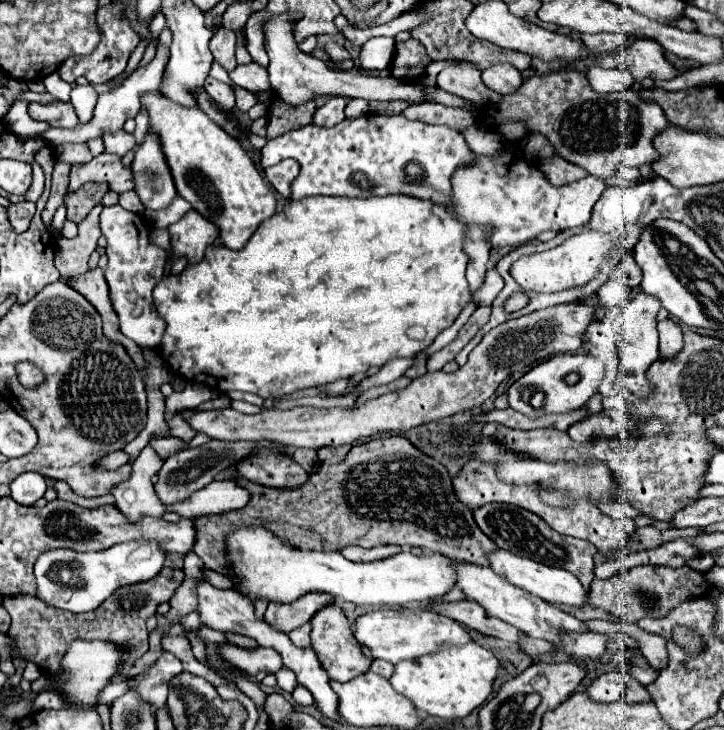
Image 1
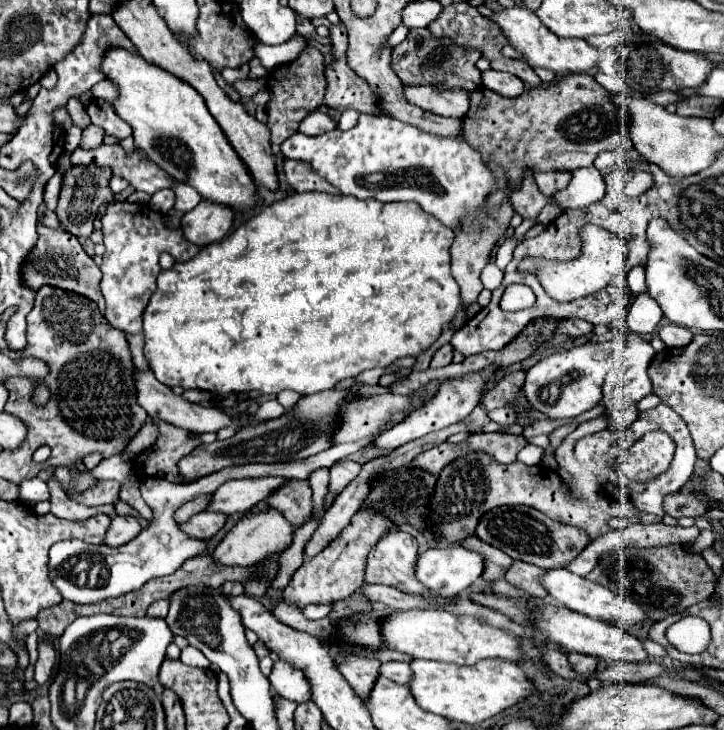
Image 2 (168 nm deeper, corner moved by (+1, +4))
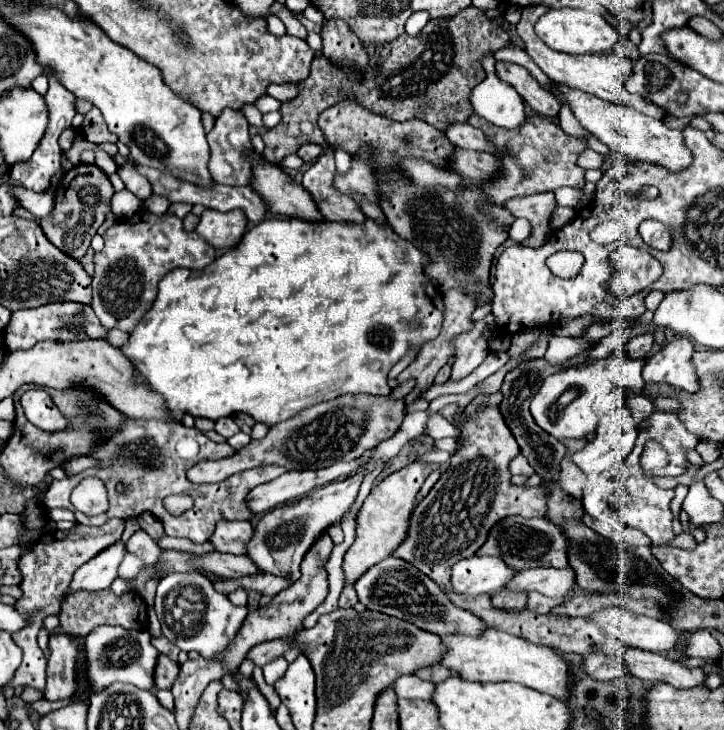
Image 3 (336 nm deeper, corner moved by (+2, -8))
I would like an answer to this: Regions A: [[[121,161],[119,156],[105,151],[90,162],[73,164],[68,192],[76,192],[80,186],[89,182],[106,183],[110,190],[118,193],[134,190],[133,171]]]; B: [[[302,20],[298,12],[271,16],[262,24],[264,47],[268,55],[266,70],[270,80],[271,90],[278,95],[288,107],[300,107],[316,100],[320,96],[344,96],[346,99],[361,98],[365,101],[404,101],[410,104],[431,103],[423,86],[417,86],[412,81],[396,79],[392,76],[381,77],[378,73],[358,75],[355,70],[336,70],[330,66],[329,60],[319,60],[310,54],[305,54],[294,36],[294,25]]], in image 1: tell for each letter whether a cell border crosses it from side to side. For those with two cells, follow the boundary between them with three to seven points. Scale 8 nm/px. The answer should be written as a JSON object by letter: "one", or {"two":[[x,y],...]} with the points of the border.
{"A":"one","B":"one"}

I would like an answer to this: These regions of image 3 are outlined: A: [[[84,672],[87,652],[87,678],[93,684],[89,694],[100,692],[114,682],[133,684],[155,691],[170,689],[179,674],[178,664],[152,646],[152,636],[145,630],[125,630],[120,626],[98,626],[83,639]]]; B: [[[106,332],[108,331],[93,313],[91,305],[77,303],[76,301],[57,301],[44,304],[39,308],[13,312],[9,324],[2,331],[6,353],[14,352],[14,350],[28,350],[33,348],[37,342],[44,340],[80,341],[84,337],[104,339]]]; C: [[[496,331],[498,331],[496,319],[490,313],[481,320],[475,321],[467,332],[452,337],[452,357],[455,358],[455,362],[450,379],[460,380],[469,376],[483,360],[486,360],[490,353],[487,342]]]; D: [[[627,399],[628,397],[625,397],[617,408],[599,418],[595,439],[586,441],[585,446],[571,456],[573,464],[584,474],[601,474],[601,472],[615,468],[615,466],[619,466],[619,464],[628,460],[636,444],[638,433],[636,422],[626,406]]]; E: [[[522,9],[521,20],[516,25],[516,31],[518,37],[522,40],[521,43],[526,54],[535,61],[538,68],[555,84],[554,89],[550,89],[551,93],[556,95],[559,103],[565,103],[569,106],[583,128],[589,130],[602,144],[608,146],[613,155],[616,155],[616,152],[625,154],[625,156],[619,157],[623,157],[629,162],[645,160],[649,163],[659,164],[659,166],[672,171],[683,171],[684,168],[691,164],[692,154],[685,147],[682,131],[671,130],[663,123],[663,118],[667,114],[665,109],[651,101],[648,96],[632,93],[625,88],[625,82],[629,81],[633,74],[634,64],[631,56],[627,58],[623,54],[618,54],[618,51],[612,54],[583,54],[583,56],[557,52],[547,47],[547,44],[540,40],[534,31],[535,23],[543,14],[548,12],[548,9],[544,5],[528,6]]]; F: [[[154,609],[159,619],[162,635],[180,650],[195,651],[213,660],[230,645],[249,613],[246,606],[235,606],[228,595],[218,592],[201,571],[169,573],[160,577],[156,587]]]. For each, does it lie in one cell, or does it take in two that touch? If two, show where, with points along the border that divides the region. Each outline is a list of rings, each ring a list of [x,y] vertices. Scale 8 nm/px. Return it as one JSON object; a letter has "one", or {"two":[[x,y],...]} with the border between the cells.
{"A":{"two":[[159,653],[155,660],[151,677],[155,688]]},"B":"one","C":"one","D":"one","E":{"two":[[555,84],[566,84],[587,91],[600,99],[631,107],[662,121]]},"F":"one"}

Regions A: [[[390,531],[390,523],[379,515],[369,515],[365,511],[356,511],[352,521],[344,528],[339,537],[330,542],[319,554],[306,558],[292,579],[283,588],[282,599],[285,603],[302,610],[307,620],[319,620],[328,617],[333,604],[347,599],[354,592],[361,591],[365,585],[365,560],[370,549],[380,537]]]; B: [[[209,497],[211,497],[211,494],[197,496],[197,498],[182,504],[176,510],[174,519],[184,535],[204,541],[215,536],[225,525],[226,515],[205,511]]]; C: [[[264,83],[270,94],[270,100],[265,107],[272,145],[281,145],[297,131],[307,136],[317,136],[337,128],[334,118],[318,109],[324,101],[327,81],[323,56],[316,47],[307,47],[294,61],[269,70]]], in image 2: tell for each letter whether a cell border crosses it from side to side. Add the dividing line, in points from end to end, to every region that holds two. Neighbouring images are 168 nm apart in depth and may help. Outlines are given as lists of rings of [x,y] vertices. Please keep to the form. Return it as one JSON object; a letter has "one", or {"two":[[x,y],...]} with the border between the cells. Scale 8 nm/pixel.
{"A":{"two":[[331,605],[328,603],[311,603],[302,610]]},"B":{"two":[[204,511],[200,510],[186,520],[177,523]]},"C":{"two":[[317,109],[313,109],[298,124],[298,130]]}}

